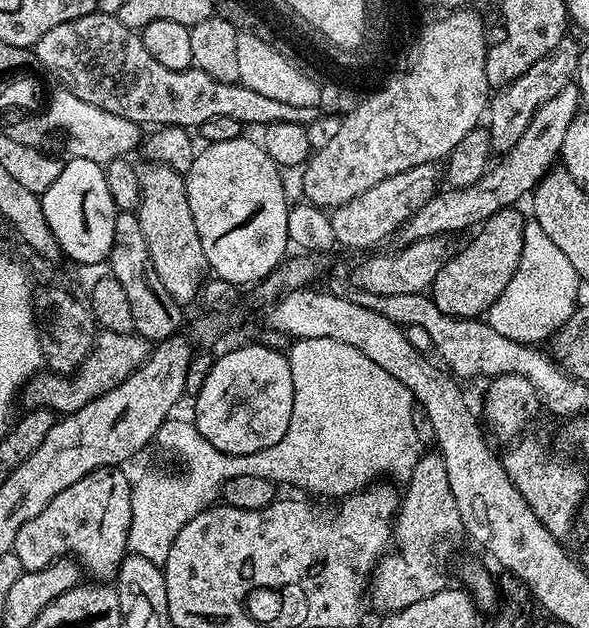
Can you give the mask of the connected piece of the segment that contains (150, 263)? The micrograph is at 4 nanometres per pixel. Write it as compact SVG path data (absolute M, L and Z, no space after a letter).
M131 210L119 211L114 220L114 244L106 263L111 277L122 284L126 297L130 299L130 312L134 315L133 331L149 343L164 342L173 334L181 333L184 314L181 303L166 292L158 272L154 272L154 260L150 260L150 248L146 248L146 238L142 236L142 226L138 224L135 213Z

